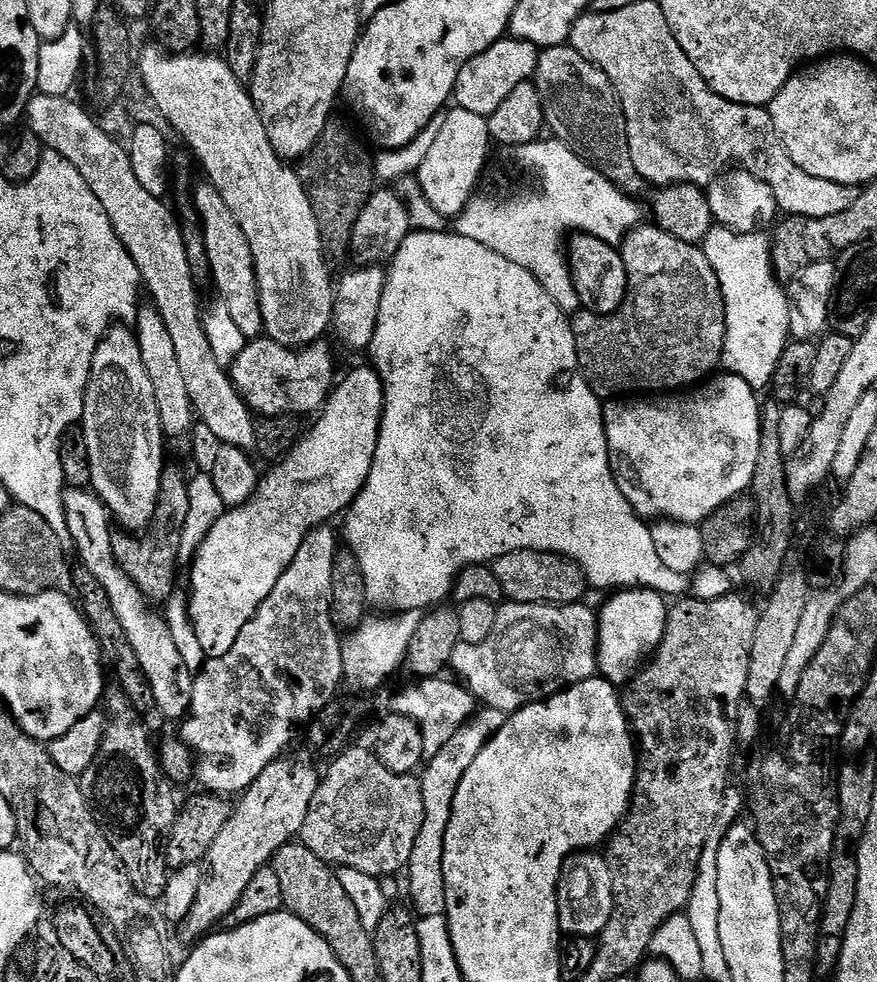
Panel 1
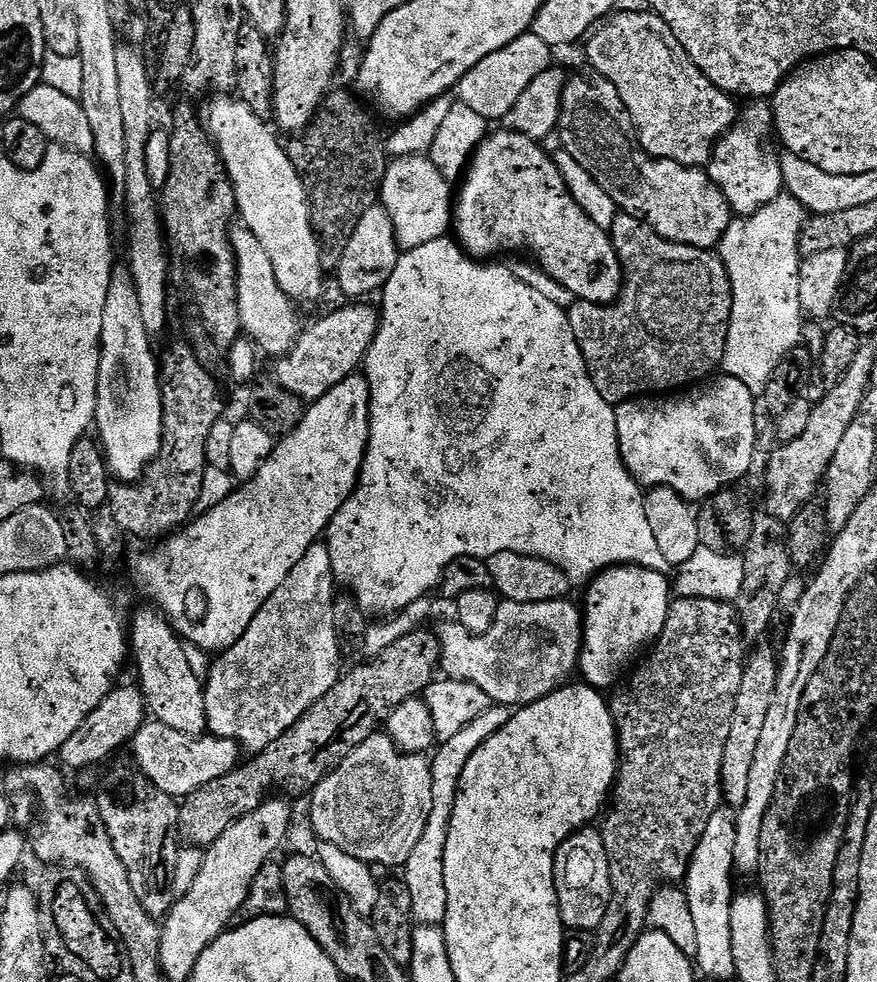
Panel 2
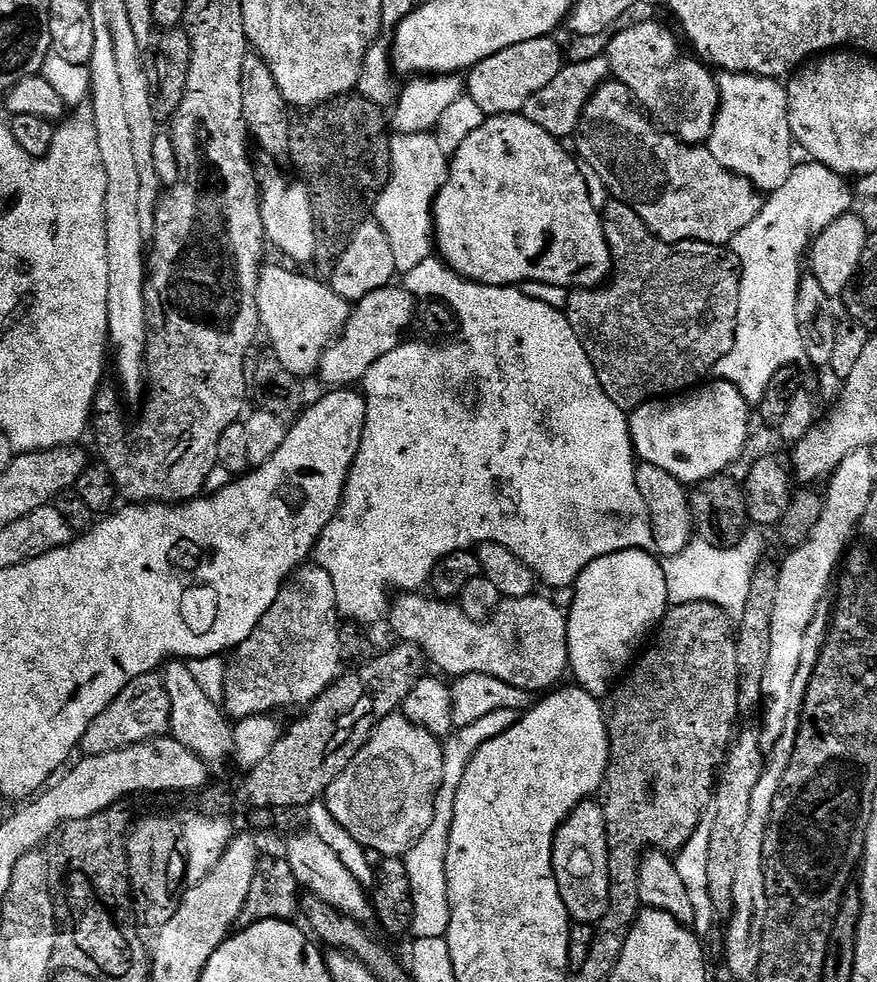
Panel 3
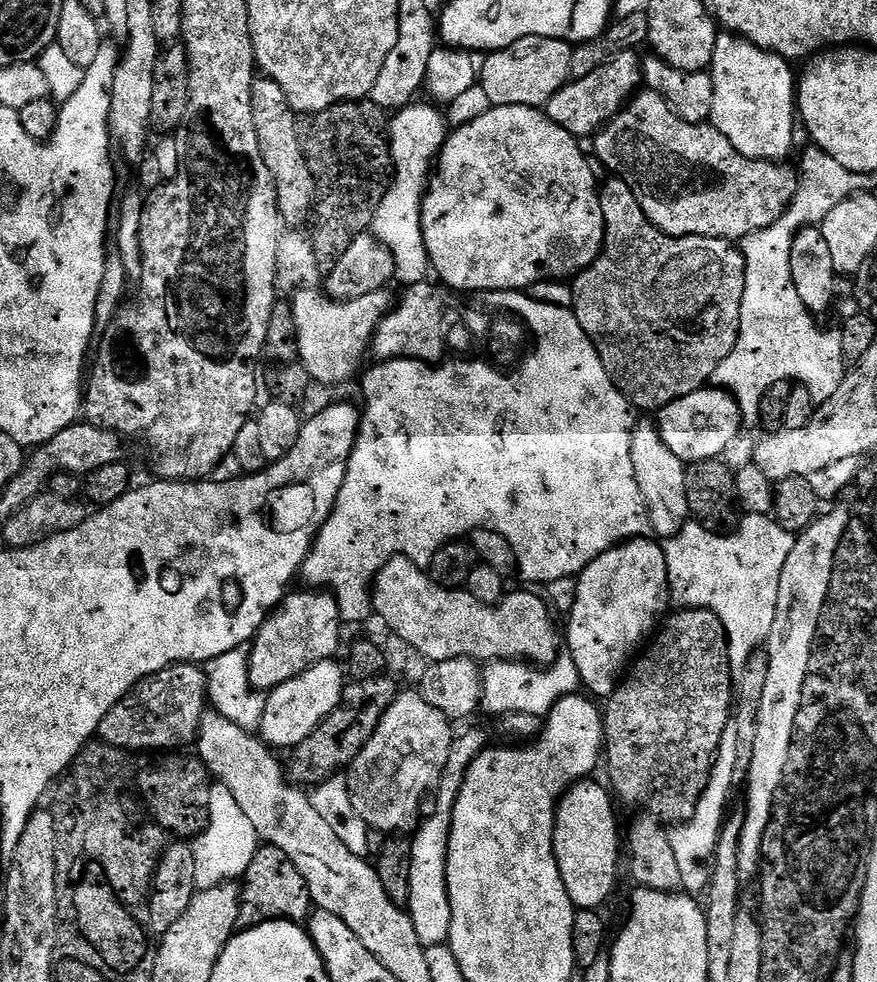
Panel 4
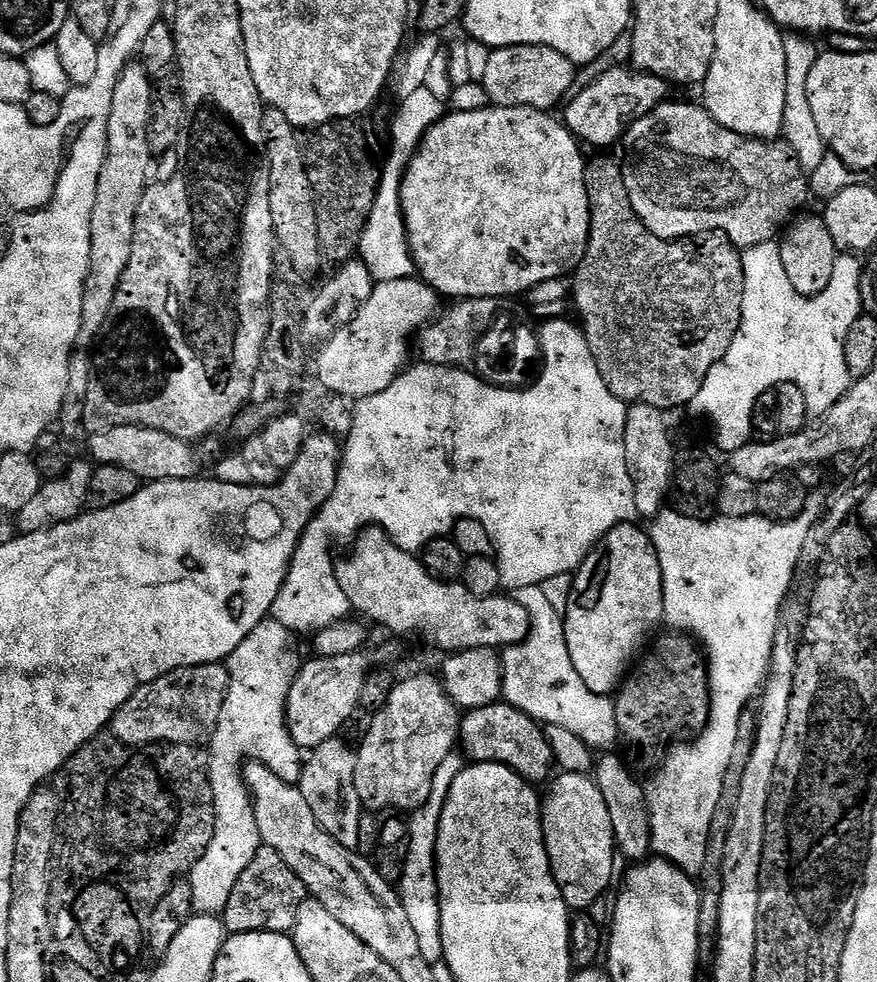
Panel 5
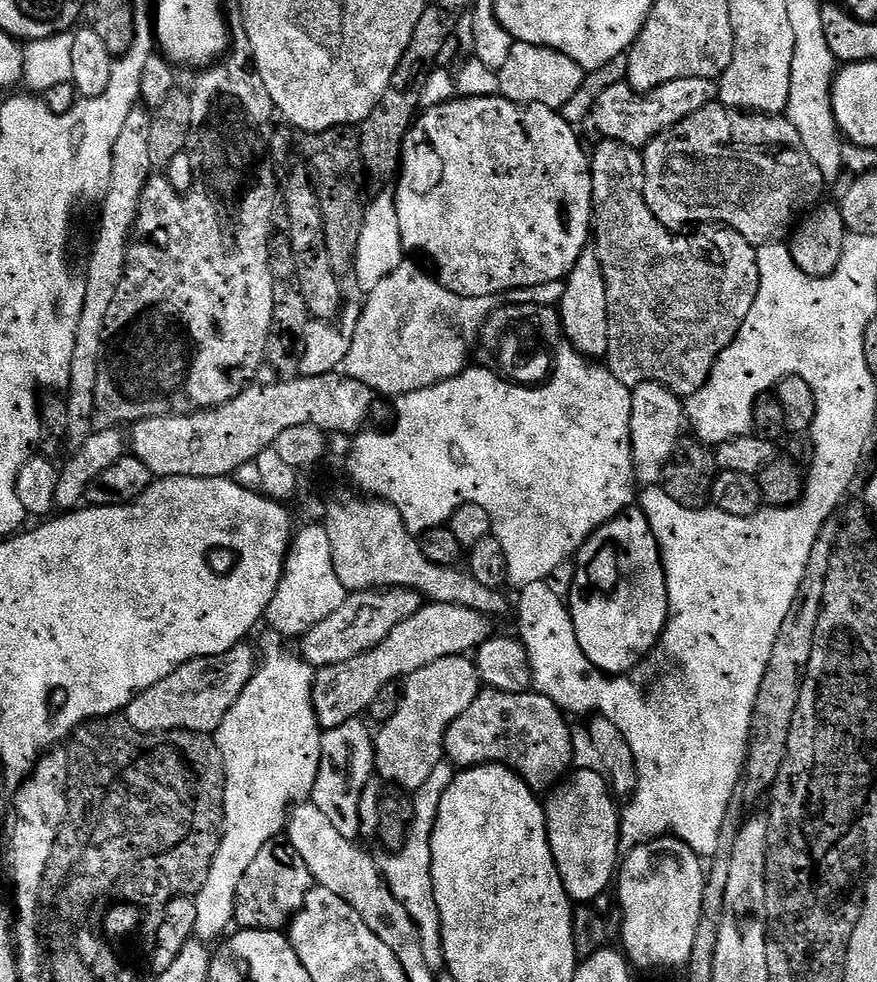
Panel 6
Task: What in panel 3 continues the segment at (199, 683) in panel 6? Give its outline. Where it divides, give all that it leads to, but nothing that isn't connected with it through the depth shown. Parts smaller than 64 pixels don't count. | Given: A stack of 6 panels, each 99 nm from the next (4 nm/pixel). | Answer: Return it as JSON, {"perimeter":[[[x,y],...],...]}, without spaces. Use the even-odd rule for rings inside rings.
{"perimeter":[[[149,674],[142,678],[134,678],[90,726],[86,726],[86,734],[82,734],[79,751],[84,756],[110,754],[114,750],[129,748],[147,740],[154,740],[169,731],[172,719],[170,718],[170,702],[164,689],[164,681],[159,675]]]}

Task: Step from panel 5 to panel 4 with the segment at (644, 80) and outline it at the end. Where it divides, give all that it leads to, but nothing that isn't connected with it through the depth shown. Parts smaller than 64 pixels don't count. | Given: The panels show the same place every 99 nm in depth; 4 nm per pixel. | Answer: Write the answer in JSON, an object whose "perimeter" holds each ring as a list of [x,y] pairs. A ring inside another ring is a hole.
{"perimeter":[[[635,51],[620,53],[586,78],[569,79],[564,88],[558,90],[558,94],[554,94],[554,98],[550,98],[546,105],[548,119],[574,137],[595,137],[637,95],[642,84],[642,60],[636,56]]]}

